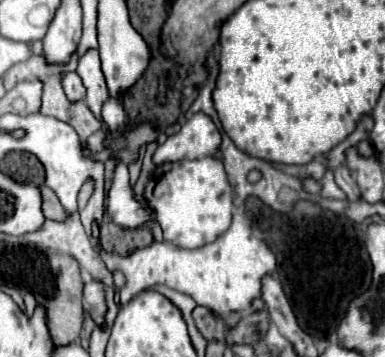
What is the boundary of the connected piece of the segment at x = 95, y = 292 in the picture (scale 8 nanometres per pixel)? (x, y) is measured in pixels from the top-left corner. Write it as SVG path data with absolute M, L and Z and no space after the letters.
M90 281L84 285L84 301L94 321L102 323L106 313L106 303L104 303L104 285L100 281Z

